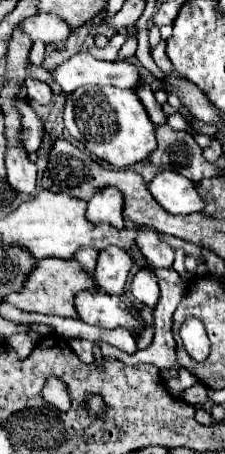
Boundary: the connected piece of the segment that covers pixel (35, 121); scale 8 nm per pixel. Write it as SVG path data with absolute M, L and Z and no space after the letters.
M17 101L17 107L21 109L23 115L23 143L27 153L33 153L41 147L43 141L43 133L45 133L45 125L41 121L41 117L27 105L27 101Z

